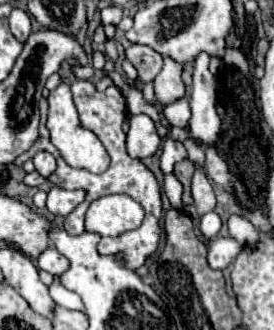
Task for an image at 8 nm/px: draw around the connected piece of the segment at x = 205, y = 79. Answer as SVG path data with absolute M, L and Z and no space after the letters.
M198 55L194 61L192 75L192 95L190 95L190 131L171 127L169 136L176 141L194 137L200 145L210 145L220 133L220 117L216 113L216 79L208 69L210 55Z

